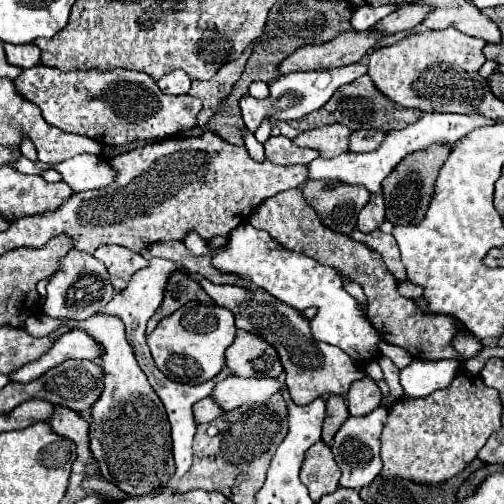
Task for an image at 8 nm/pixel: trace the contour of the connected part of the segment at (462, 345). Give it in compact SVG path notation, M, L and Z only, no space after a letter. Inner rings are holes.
M460 330L452 344L454 344L454 350L458 350L458 354L460 354L460 362L478 356L478 352L484 348L484 344L466 330Z

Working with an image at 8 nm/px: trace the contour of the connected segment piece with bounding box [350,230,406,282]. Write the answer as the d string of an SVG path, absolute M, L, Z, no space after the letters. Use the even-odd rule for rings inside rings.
M354 230L350 236L354 240L358 240L358 242L364 242L368 248L376 250L378 254L382 254L382 258L384 258L388 270L394 274L394 278L398 282L406 282L406 270L404 270L404 264L400 260L400 250L398 250L396 240L392 238L392 234L386 234L382 230L362 234L360 230Z

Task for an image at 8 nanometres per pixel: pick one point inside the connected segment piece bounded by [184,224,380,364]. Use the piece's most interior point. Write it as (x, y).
(298, 281)

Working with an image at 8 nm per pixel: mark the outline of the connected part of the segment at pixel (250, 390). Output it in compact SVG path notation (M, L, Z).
M228 376L222 380L212 396L224 410L234 410L244 404L264 404L272 394L280 392L282 384L276 378L240 378Z

